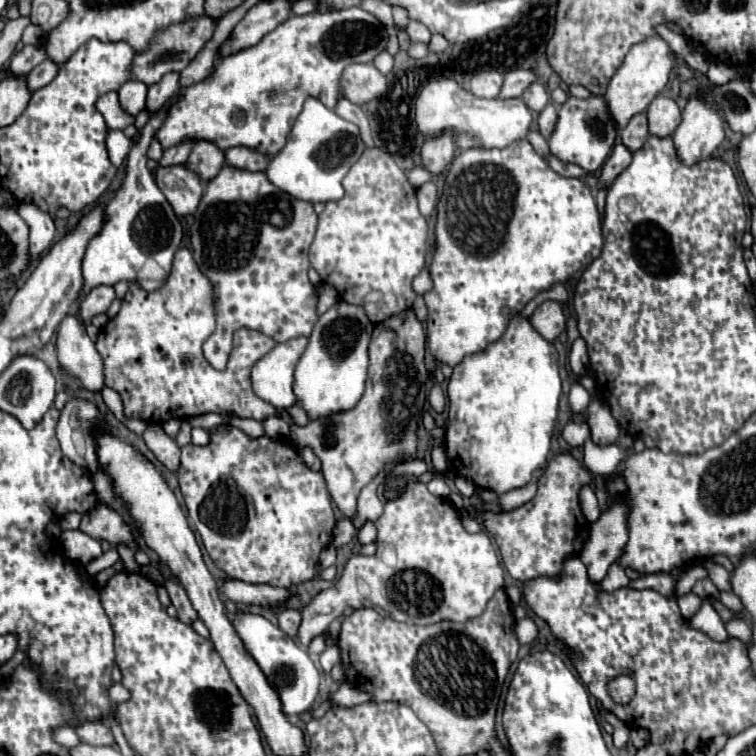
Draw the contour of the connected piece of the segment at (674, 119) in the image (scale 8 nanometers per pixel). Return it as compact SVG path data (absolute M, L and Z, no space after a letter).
M657 96L647 108L649 134L653 136L671 136L681 122L681 110L673 98Z

